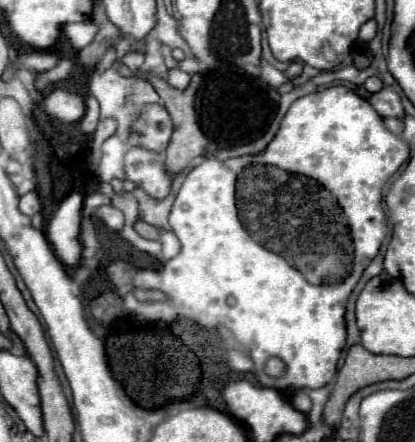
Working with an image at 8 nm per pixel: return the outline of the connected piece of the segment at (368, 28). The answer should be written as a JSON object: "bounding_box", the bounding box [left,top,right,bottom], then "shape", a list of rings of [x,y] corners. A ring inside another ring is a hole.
{"bounding_box":[358,19,377,42],"shape":[[[375,19],[367,21],[360,29],[358,38],[362,42],[369,42],[377,33],[377,22]]]}

